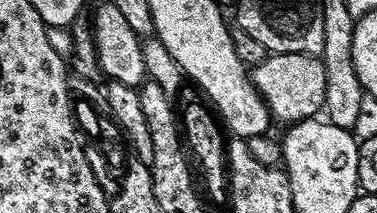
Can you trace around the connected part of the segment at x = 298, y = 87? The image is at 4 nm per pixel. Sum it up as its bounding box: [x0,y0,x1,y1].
[250,52,327,126]

